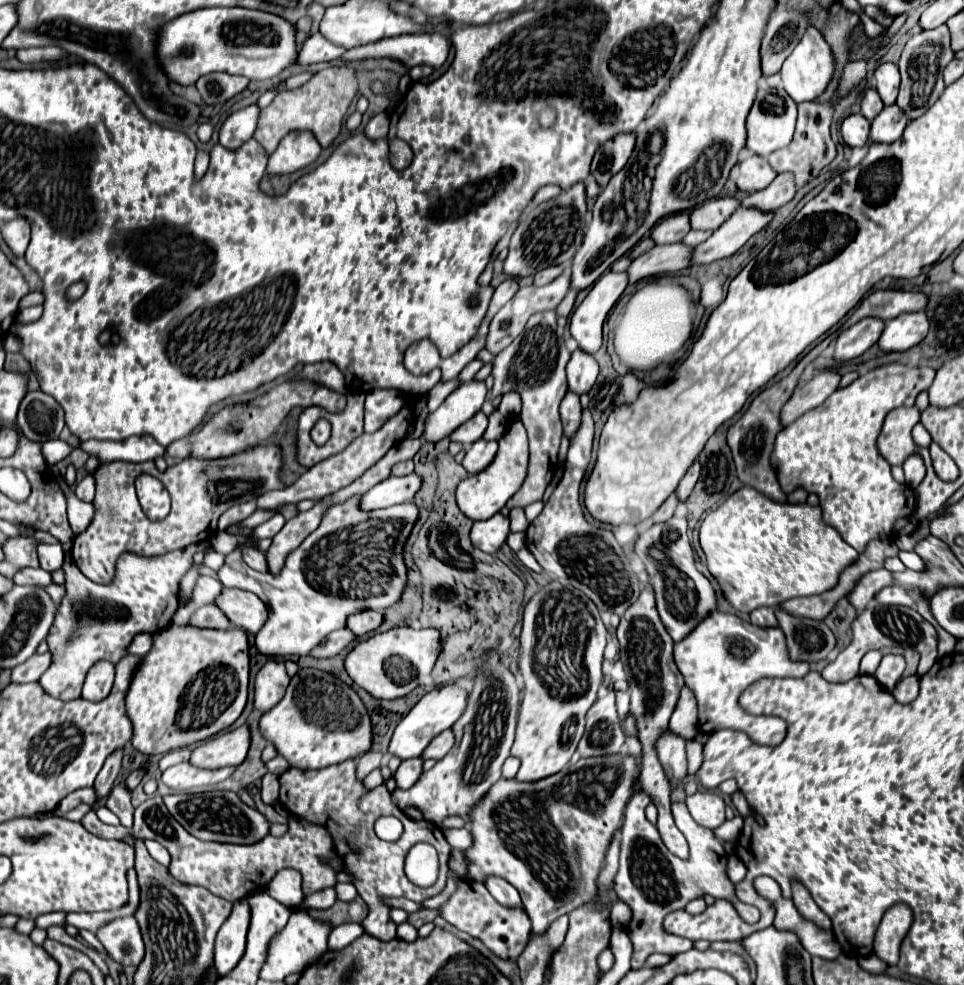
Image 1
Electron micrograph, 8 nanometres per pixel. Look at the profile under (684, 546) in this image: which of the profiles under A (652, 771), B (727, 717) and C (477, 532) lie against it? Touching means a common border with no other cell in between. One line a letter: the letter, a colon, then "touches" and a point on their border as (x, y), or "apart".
A: touches (659, 614)
B: touches (696, 625)
C: apart

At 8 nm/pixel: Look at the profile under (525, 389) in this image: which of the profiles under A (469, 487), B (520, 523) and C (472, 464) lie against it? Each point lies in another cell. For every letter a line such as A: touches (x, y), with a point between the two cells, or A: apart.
A: touches (527, 462)
B: touches (517, 506)
C: apart

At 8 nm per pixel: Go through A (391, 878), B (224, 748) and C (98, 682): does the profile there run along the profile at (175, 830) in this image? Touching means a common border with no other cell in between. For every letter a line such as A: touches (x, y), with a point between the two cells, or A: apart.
A: touches (320, 826)
B: apart
C: apart

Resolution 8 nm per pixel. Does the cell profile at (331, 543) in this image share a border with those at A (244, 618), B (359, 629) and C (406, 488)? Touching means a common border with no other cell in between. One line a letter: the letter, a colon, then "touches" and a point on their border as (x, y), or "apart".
A: touches (259, 599)
B: touches (361, 611)
C: touches (378, 509)

